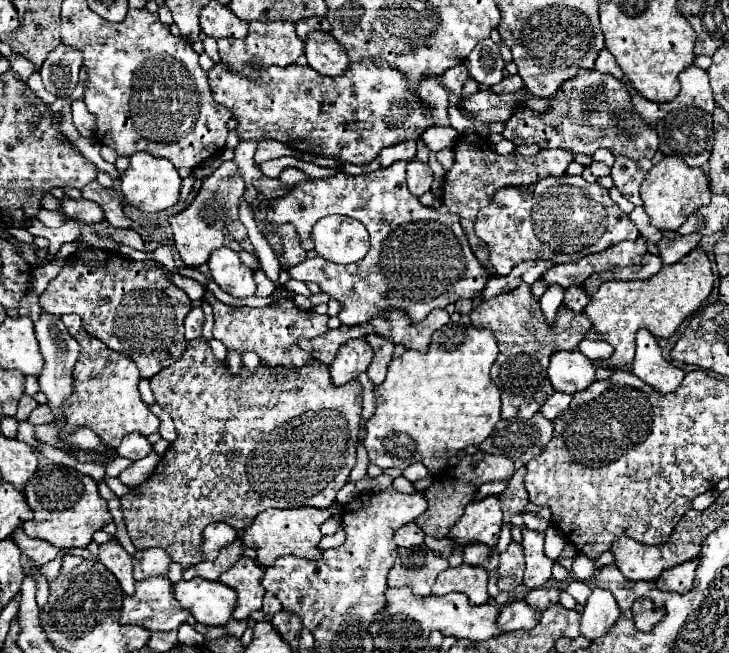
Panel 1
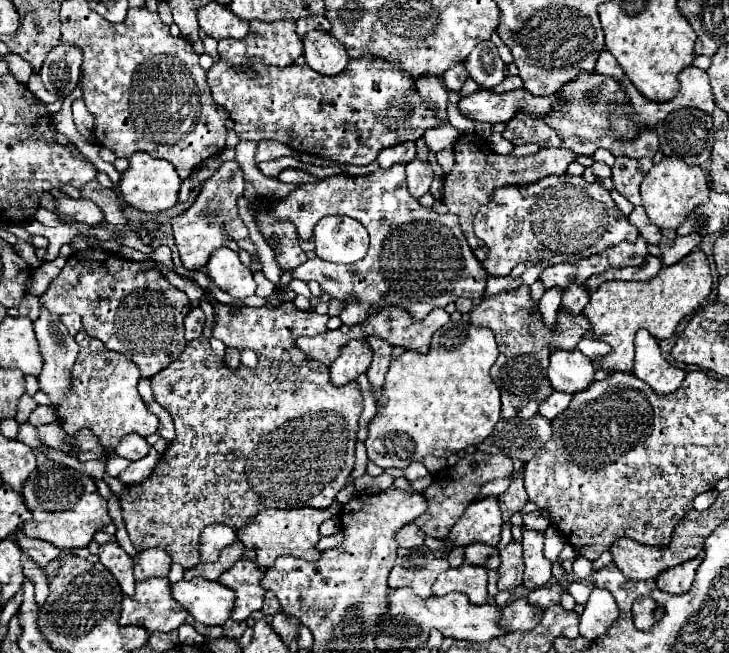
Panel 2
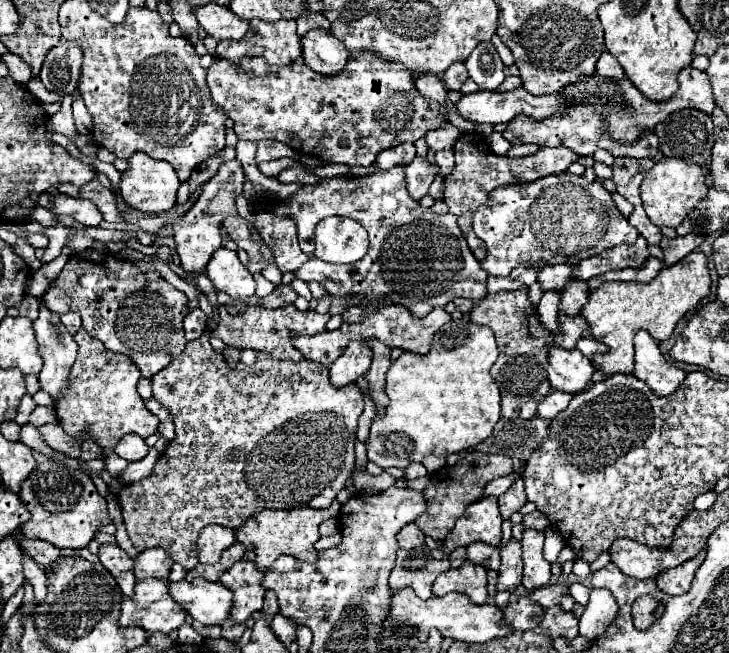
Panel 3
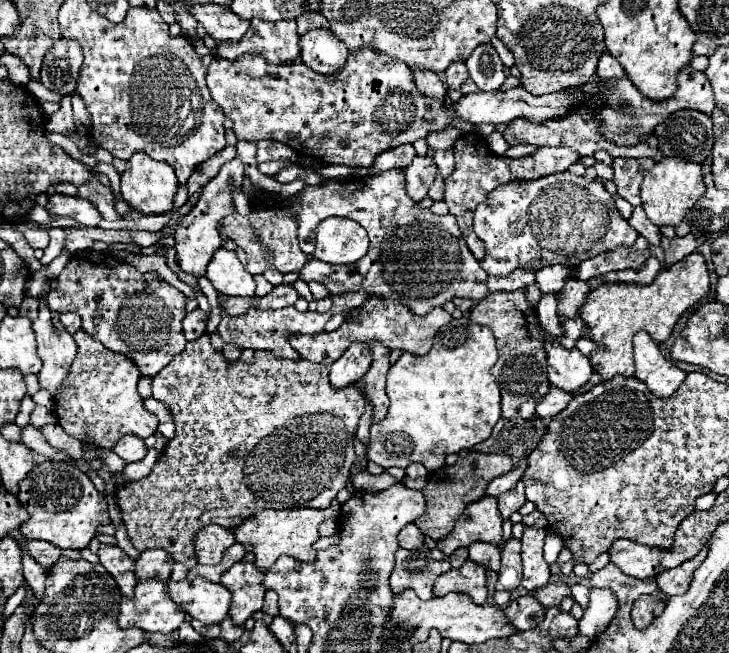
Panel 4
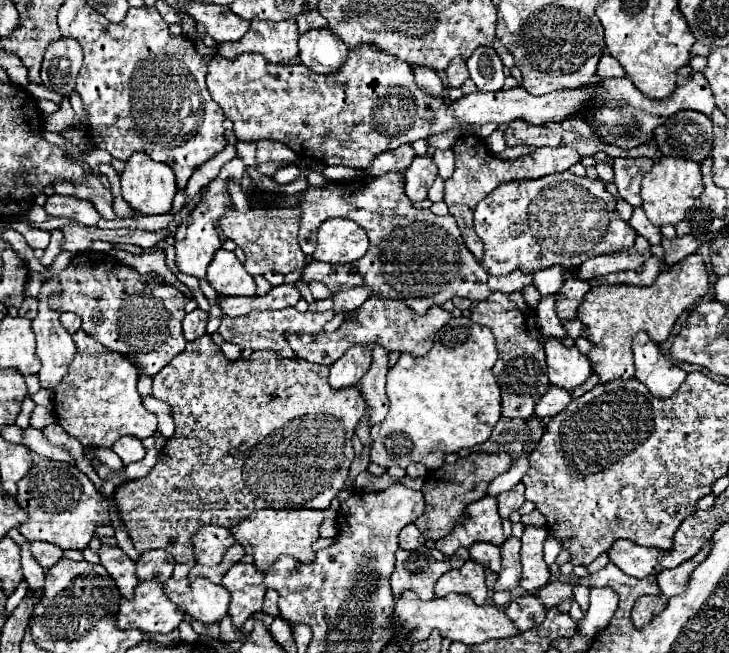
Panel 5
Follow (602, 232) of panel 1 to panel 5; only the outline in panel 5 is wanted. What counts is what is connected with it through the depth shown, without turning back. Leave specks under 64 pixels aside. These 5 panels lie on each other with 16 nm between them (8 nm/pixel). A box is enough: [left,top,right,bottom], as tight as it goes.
[474,172,636,322]

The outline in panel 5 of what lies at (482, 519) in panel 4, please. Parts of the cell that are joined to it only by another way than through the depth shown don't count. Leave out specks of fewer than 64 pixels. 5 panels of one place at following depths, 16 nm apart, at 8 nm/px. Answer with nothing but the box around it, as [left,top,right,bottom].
[436,496,504,556]

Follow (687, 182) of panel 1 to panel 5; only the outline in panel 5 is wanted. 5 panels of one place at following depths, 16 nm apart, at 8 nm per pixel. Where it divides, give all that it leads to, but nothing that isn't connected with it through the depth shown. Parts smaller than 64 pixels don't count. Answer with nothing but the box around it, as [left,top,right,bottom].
[642,156,704,226]

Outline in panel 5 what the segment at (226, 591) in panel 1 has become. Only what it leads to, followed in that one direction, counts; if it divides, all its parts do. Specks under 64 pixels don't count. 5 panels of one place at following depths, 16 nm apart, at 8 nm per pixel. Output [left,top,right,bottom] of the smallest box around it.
[162,578,230,624]

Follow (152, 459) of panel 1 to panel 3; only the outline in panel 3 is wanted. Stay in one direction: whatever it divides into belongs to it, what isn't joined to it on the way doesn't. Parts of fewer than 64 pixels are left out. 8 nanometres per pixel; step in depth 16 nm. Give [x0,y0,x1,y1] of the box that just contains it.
[122,448,160,484]

